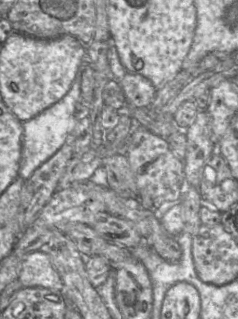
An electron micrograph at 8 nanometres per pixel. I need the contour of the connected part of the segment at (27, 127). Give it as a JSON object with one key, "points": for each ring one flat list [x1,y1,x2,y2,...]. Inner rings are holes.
{"points":[[86,55,78,68,68,93,57,103,22,124,22,153,18,171,19,178,28,179,39,166,50,159,63,146,68,135,74,130,76,104,81,96,82,74,89,63,90,60]]}

